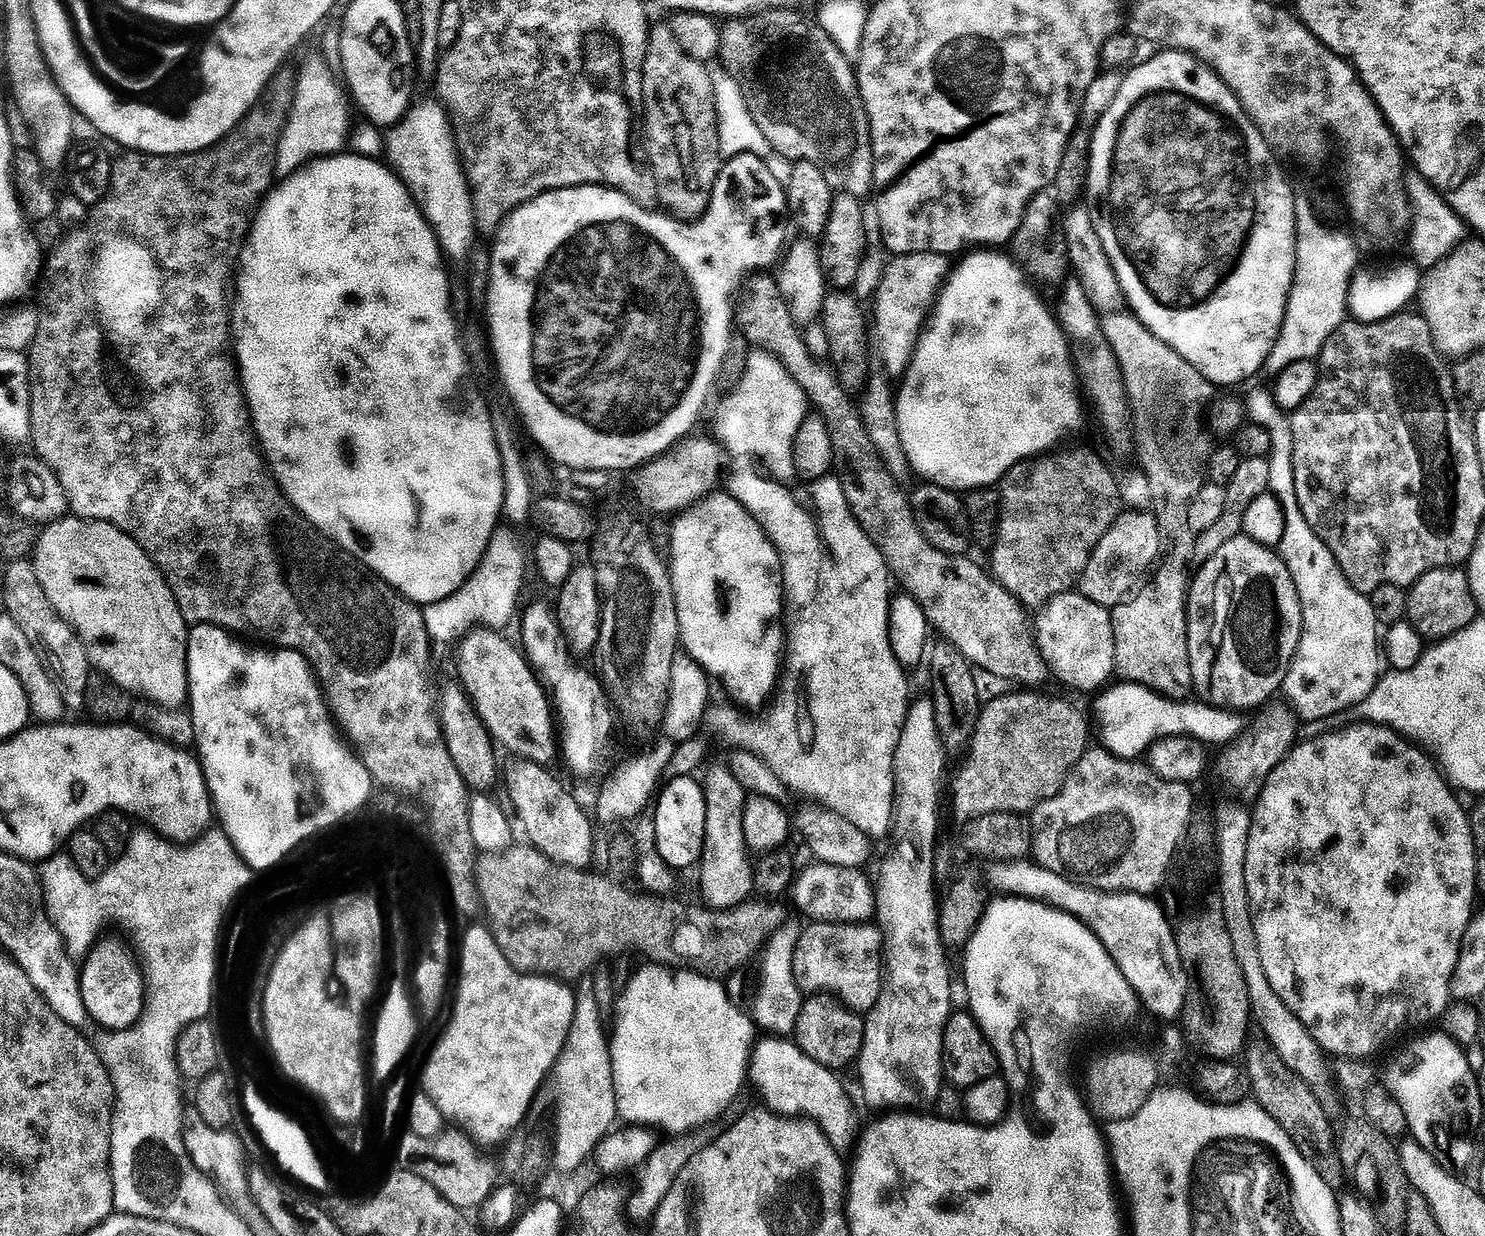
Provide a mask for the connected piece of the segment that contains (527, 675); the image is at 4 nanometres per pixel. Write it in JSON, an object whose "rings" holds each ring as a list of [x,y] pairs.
{"rings":[[[485,628],[470,631],[459,645],[460,674],[465,682],[463,689],[481,711],[501,747],[522,758],[518,746],[522,746],[530,734],[546,734],[546,728],[548,734],[556,734],[556,722],[541,684],[528,667],[525,653],[504,636],[499,631]]]}

